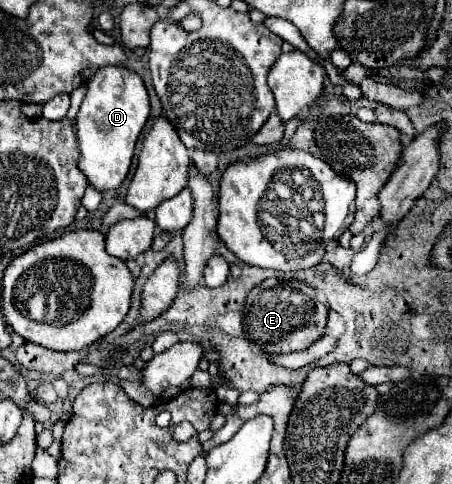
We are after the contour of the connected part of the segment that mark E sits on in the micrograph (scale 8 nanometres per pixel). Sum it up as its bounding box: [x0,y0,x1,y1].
[242,279,328,353]

